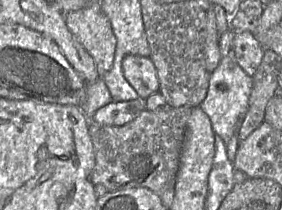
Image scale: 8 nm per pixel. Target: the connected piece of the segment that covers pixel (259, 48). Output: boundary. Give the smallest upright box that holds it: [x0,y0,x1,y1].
[234,31,264,77]

